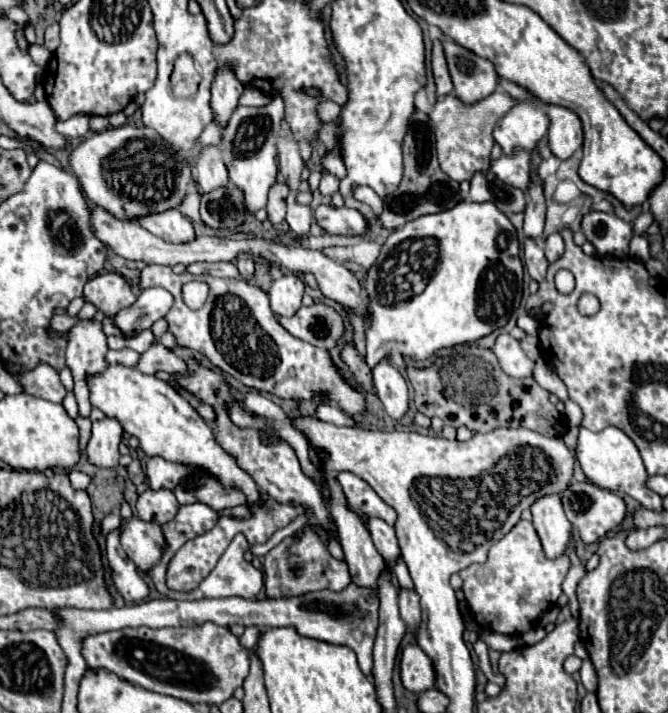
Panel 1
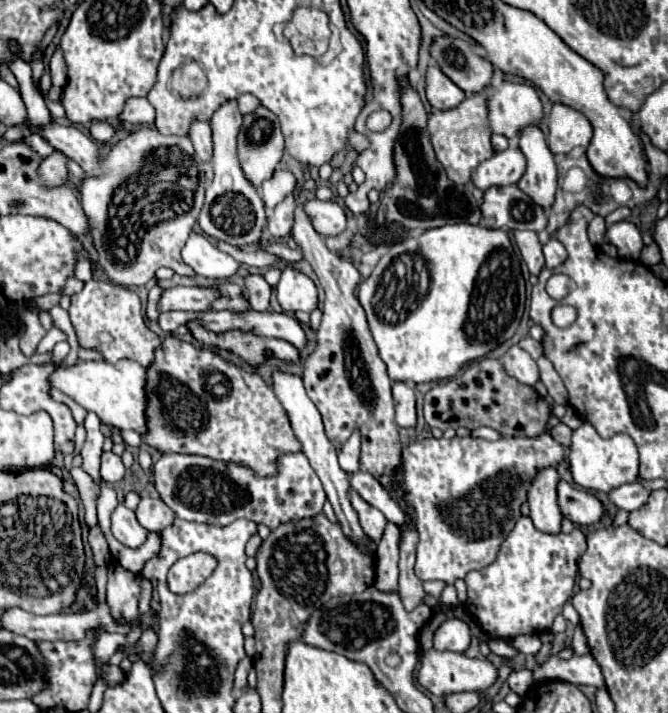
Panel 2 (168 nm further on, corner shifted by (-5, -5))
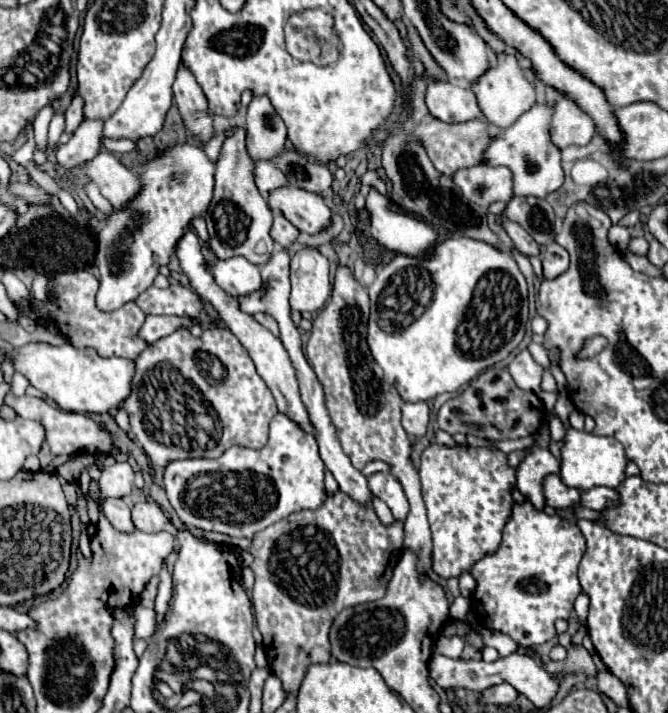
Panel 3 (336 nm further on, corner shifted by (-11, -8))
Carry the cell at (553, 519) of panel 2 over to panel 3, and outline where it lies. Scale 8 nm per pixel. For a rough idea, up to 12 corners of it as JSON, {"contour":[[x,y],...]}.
{"contour":[[533,448],[517,466],[517,490],[545,508],[543,482],[559,460]]}

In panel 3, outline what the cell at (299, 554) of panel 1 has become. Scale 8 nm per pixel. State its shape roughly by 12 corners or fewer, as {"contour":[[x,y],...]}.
{"contour":[[343,492],[257,532],[253,608],[287,696],[403,552]]}

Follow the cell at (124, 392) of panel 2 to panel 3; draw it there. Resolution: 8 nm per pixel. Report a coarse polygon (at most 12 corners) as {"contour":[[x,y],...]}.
{"contour":[[27,344],[15,370],[69,412],[105,414],[135,362],[71,344]]}

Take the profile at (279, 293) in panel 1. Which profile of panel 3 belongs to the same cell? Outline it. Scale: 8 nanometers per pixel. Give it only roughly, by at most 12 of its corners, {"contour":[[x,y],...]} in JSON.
{"contour":[[315,248],[291,258],[291,310],[319,312],[329,264]]}

